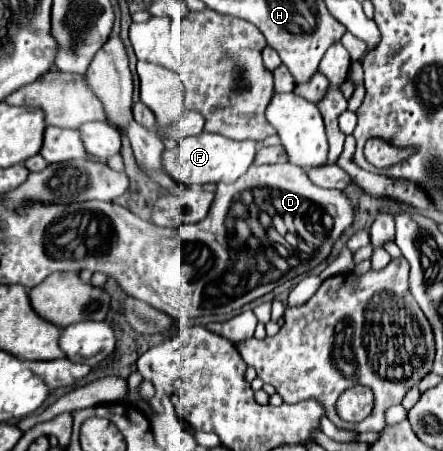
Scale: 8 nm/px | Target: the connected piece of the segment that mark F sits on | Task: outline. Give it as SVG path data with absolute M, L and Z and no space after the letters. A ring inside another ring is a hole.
M202 132L198 136L188 136L180 140L178 148L164 150L164 168L166 172L180 184L202 186L202 184L218 184L218 182L234 182L238 180L254 162L258 142L254 140L230 140L220 134Z

